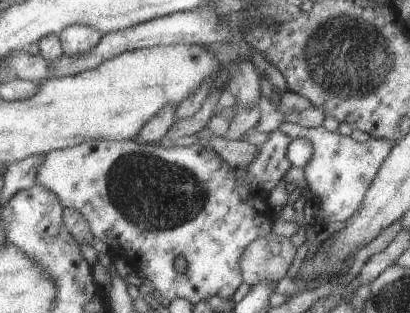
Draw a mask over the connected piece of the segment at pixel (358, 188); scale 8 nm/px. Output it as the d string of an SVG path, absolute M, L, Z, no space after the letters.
M284 121L279 130L286 132L291 139L305 139L313 145L311 160L304 169L306 181L313 195L311 198L323 213L323 225L346 221L358 211L394 146L394 143L388 140L373 137L366 142L356 142L351 136L342 136L338 131L329 132L322 125L309 128Z

